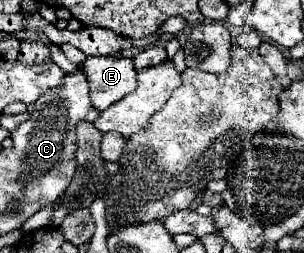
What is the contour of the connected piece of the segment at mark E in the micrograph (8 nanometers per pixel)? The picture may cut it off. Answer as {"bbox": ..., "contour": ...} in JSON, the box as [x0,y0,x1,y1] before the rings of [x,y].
{"bbox":[81,56,137,110],"contour":[[[91,56],[81,68],[89,80],[91,102],[97,110],[105,110],[137,88],[137,72],[131,58]]]}

